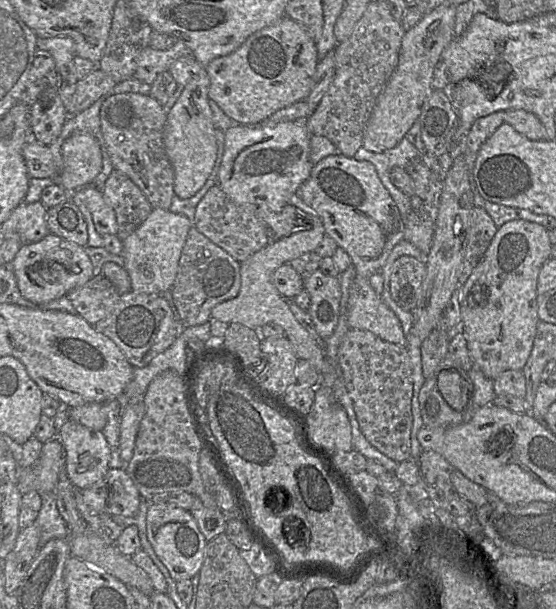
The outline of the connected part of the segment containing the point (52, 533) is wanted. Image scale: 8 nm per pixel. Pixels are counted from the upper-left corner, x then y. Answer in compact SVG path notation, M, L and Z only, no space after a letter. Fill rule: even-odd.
M55 492L40 496L42 506L35 520L40 531L40 547L52 539L68 539L69 531L57 508Z

